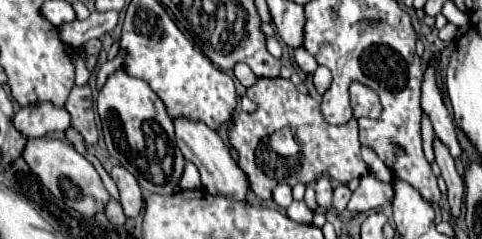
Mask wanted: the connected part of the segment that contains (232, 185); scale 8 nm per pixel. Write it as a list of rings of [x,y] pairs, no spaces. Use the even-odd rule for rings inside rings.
[[[175,118],[175,136],[177,136],[177,146],[183,152],[185,160],[191,160],[199,174],[201,174],[201,184],[203,188],[207,188],[207,192],[211,194],[219,194],[219,196],[227,196],[233,200],[245,200],[247,194],[247,178],[243,176],[243,172],[239,170],[239,166],[235,164],[235,160],[231,158],[229,148],[223,144],[223,140],[217,136],[217,132],[213,128],[209,128],[205,122],[199,120],[189,120],[189,118]]]

